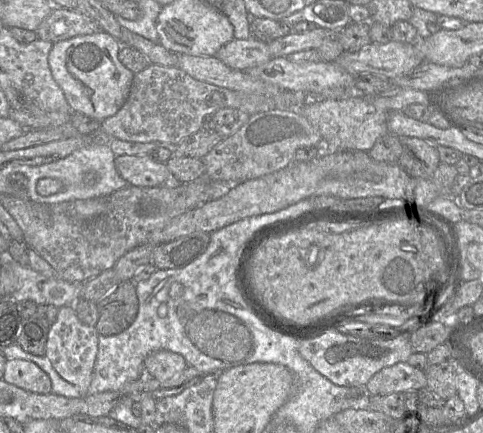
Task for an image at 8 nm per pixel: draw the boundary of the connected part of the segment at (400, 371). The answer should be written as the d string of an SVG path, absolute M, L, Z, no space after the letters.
M406 362L382 368L365 385L368 395L417 392L427 386L425 371L410 366Z

